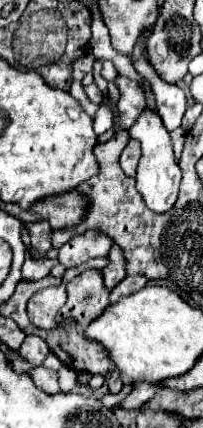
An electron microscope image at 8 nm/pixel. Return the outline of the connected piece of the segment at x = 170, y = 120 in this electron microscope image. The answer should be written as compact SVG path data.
M131 53L129 59L133 61L133 67L151 83L151 89L153 89L155 99L157 99L157 109L159 109L159 115L161 115L165 127L169 131L181 127L181 119L183 119L185 109L187 109L187 105L185 105L185 93L177 85L171 85L171 83L163 81L155 73L155 69L149 65L149 61L145 57L143 57L143 61L139 61Z

